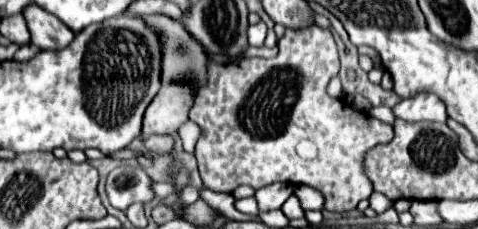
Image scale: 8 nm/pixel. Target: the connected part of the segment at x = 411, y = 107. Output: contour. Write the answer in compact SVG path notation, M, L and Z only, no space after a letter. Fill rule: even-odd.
M416 95L412 99L404 99L392 107L396 119L402 121L440 121L446 123L446 107L436 99L436 95Z

